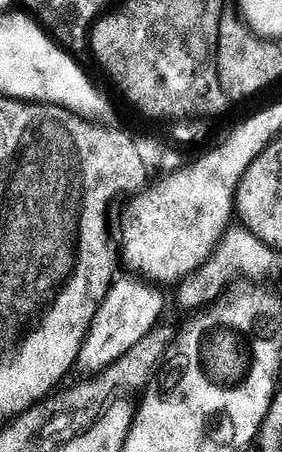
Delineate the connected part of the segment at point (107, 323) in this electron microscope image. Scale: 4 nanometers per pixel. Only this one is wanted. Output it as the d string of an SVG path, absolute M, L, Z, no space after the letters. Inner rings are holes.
M119 277L113 281L111 290L100 303L98 314L94 316L77 360L79 369L86 370L85 373L97 374L107 369L136 346L162 317L166 301L159 293L161 291L145 281L129 277Z

